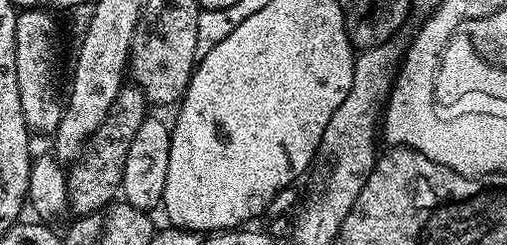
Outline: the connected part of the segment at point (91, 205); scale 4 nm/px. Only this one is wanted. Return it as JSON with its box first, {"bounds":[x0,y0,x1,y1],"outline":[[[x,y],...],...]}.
{"bounds":[67,85,149,216],"outline":[[[125,85],[119,90],[111,106],[111,112],[91,134],[87,146],[83,148],[78,159],[70,164],[67,171],[67,205],[72,216],[94,215],[116,202],[123,185],[129,145],[133,145],[133,137],[137,129],[141,129],[141,121],[148,118],[147,110],[149,104],[141,88]]]}

